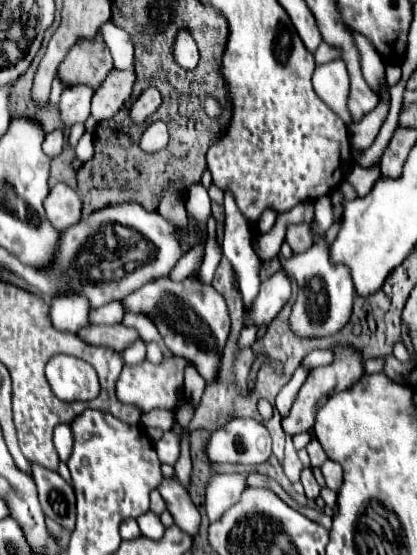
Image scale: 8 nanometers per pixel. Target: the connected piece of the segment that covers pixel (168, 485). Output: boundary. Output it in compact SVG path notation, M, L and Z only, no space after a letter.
M163 479L161 485L157 487L157 491L161 493L163 501L167 503L167 509L173 515L175 525L181 527L181 531L185 531L191 537L197 535L201 515L199 515L197 507L193 505L187 489L177 479Z

